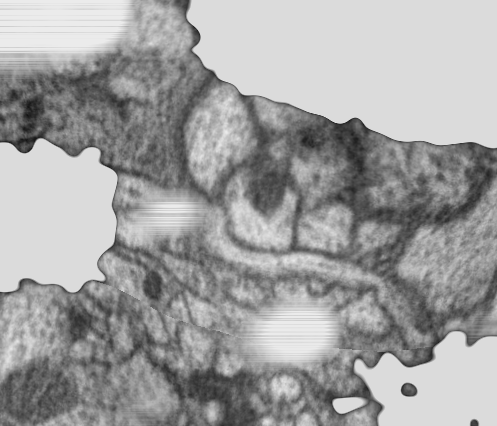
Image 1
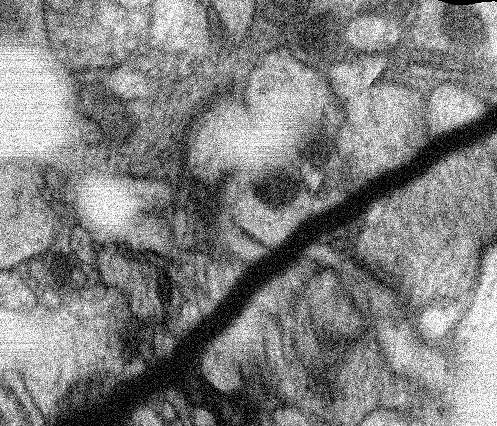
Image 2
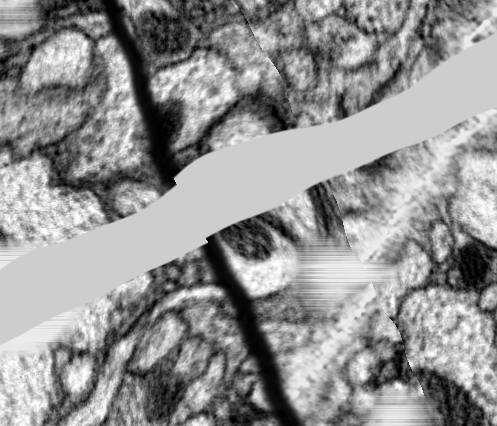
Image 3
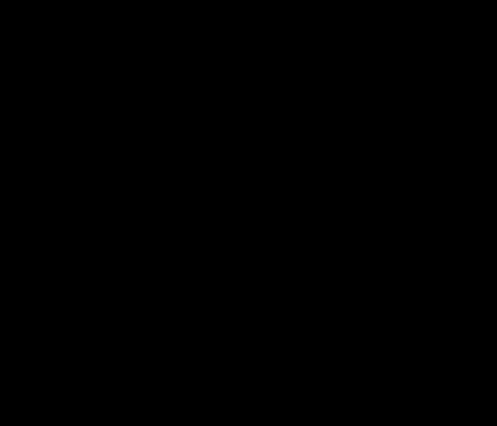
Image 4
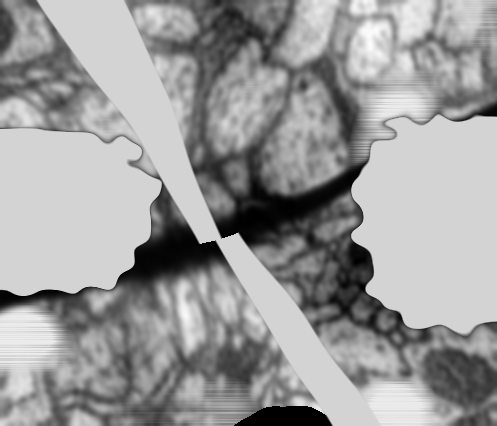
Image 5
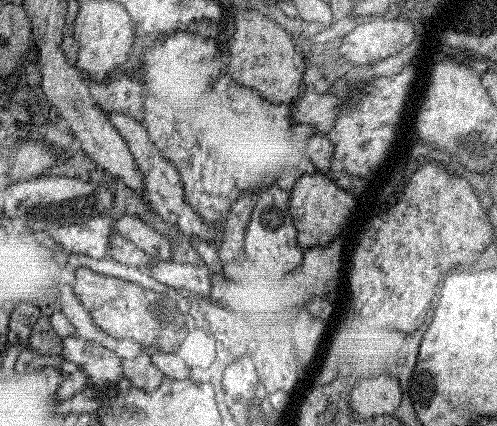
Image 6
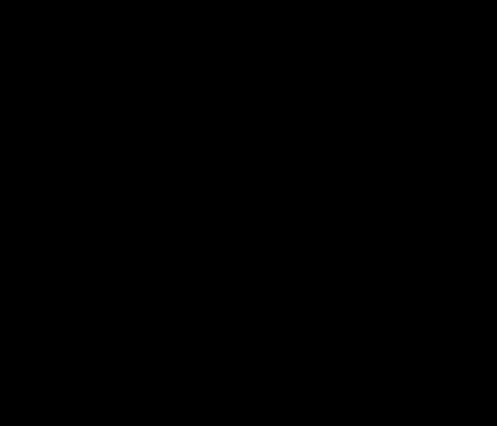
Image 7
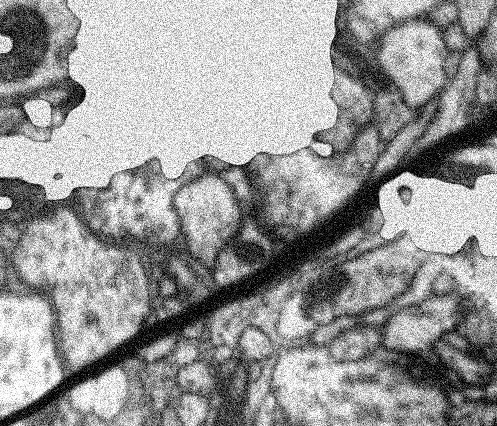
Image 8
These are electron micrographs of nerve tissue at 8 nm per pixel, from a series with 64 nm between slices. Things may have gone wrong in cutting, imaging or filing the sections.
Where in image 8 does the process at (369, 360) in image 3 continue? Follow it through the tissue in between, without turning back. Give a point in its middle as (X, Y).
(357, 341)

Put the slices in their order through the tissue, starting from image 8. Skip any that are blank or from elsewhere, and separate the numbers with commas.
8, 6, 5, 1, 2, 3

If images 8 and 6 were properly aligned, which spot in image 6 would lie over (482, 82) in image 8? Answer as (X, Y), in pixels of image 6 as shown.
(39, 68)

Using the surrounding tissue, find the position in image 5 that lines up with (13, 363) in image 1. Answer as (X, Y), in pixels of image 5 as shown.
(478, 346)

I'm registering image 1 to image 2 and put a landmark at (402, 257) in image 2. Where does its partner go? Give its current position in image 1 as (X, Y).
(433, 269)

